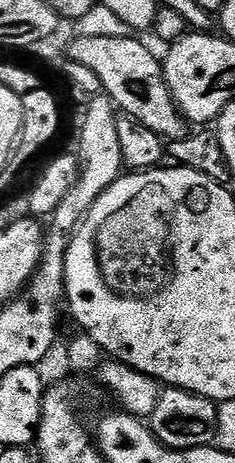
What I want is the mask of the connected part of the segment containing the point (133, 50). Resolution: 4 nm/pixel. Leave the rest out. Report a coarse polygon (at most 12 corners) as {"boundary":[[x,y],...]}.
{"boundary":[[77,37],[67,57],[162,139],[186,136],[162,62],[133,37]]}

